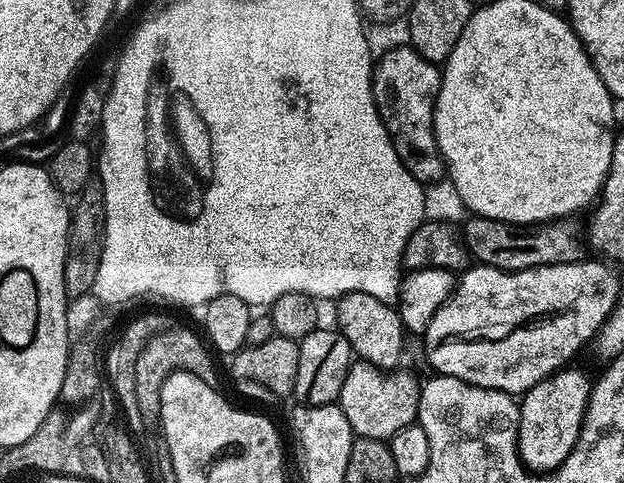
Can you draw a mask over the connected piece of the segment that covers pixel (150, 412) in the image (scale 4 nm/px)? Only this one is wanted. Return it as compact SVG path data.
M171 327L152 338L142 350L135 367L135 401L139 403L138 415L142 417L146 426L157 427L161 424L161 392L163 383L171 374L187 371L191 375L203 379L203 383L212 386L218 384L217 369L213 366L212 359L209 358L210 350L207 348L206 342L200 336L198 337L189 329Z

